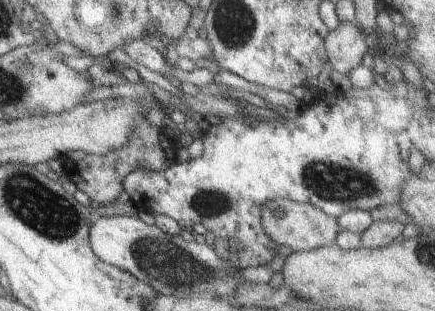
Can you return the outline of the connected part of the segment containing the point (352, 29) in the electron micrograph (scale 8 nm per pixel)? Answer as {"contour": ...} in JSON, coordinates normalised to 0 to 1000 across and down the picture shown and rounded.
{"contour":[[[782,64],[768,96],[754,93],[745,154],[761,219],[793,241],[830,209],[832,183],[844,164],[834,96],[809,71]]]}

